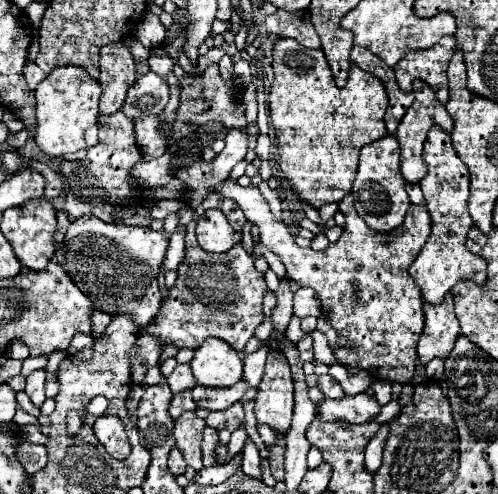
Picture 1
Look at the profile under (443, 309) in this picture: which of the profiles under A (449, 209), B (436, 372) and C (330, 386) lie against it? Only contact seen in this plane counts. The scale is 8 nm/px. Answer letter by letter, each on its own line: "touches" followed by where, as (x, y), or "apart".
A: touches (436, 303)
B: touches (433, 358)
C: apart

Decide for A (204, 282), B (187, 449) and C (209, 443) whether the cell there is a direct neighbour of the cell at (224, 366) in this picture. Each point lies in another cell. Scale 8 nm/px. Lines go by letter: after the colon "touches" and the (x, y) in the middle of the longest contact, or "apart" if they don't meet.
A: touches (221, 339)
B: apart
C: apart

